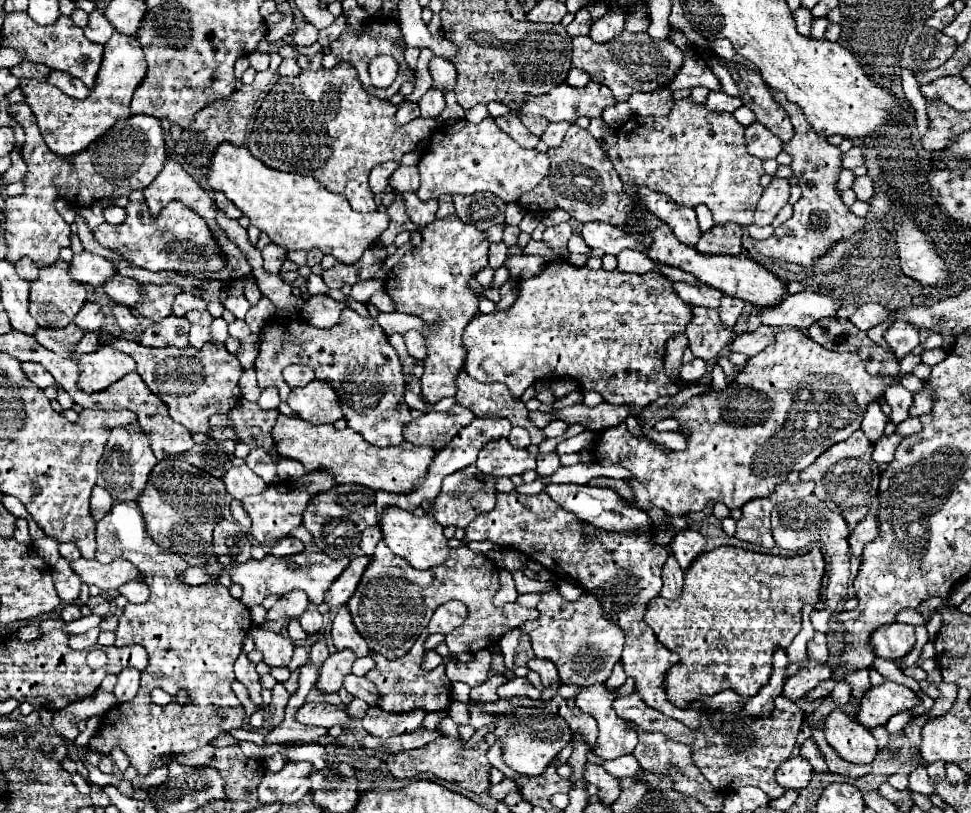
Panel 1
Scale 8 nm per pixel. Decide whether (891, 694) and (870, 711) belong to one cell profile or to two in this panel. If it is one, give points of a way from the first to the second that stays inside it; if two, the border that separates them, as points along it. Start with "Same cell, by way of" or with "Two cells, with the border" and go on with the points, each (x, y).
Same cell, by way of (881, 704)

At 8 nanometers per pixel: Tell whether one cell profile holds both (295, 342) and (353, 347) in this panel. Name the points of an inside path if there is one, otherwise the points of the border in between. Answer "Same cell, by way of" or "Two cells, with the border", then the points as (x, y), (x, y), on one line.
Same cell, by way of (308, 332), (354, 346)

